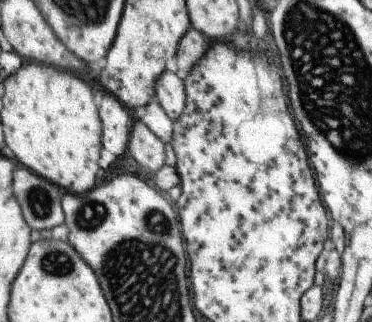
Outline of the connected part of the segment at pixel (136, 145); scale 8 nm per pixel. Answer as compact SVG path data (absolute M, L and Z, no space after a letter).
M138 116L131 134L129 153L135 161L153 175L165 166L165 143L149 130Z

